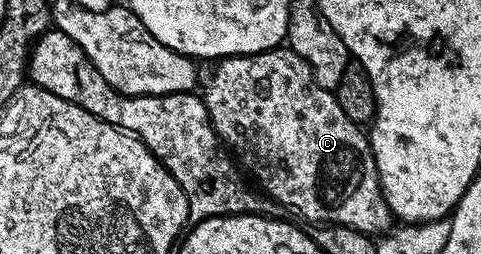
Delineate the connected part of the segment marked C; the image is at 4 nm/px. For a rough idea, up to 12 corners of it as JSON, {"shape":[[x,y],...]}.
{"shape":[[290,48],[221,58],[224,147],[307,222],[393,210],[360,123]]}

